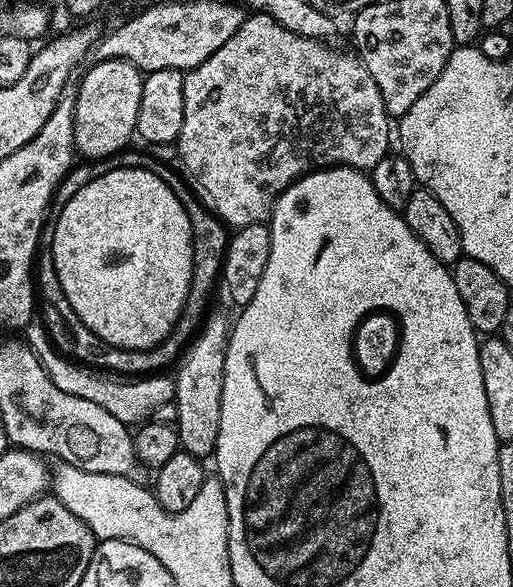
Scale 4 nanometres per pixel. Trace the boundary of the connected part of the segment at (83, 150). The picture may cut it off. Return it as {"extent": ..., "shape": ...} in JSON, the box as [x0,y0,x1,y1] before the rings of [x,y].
{"extent":[74,61,144,159],"shape":[[[95,61],[74,94],[75,152],[83,159],[111,159],[124,152],[136,136],[144,74],[132,61]]]}

